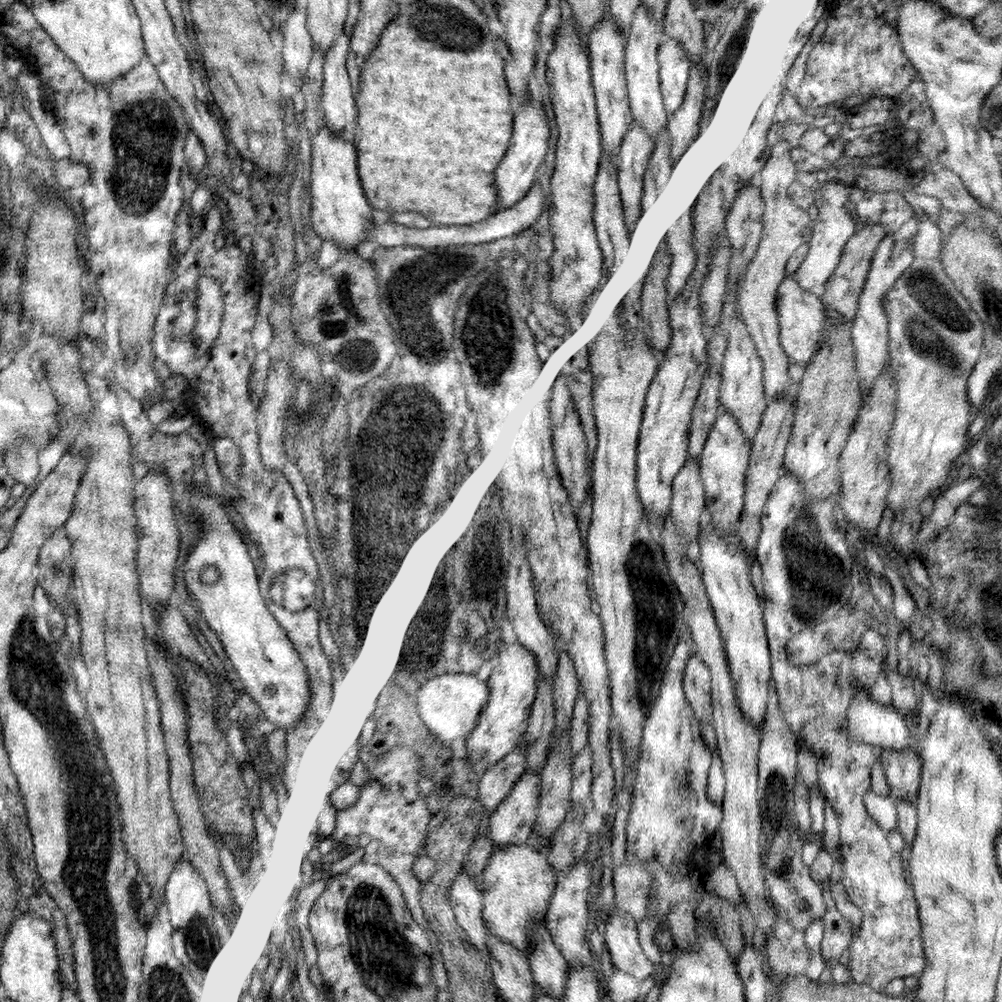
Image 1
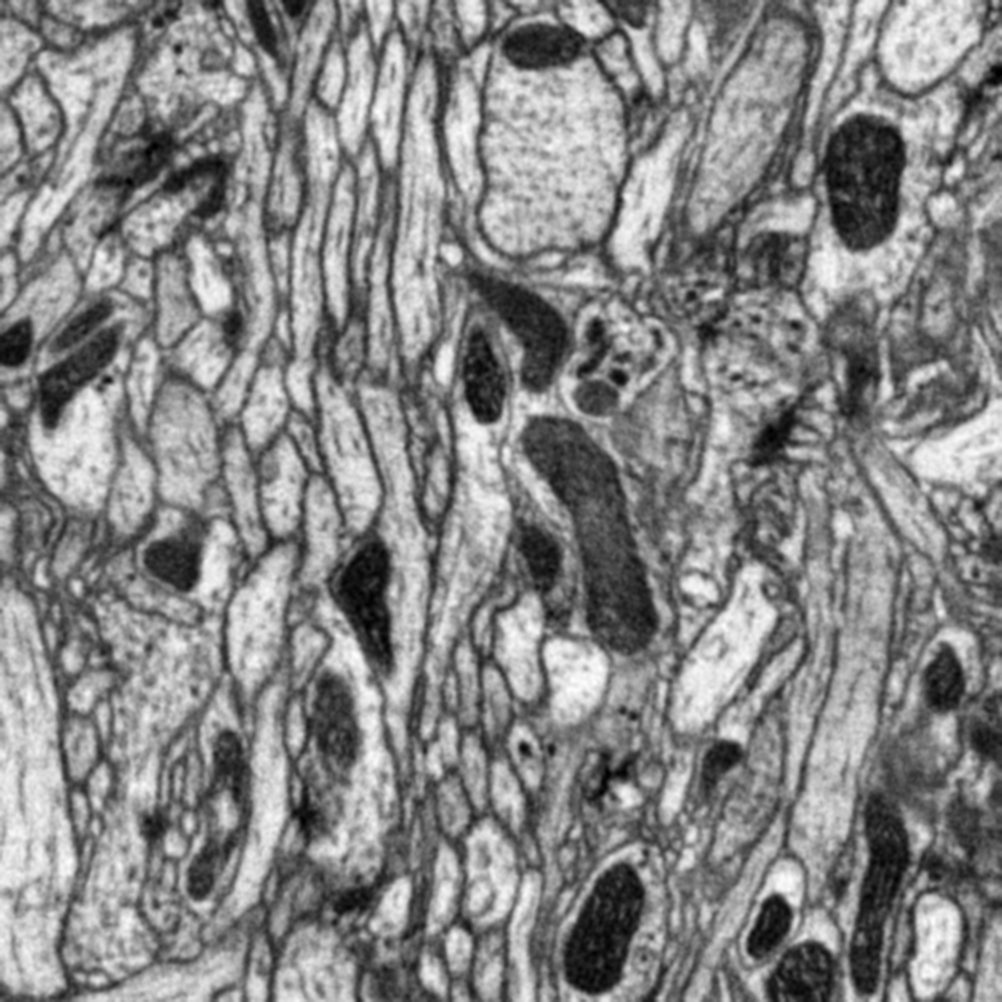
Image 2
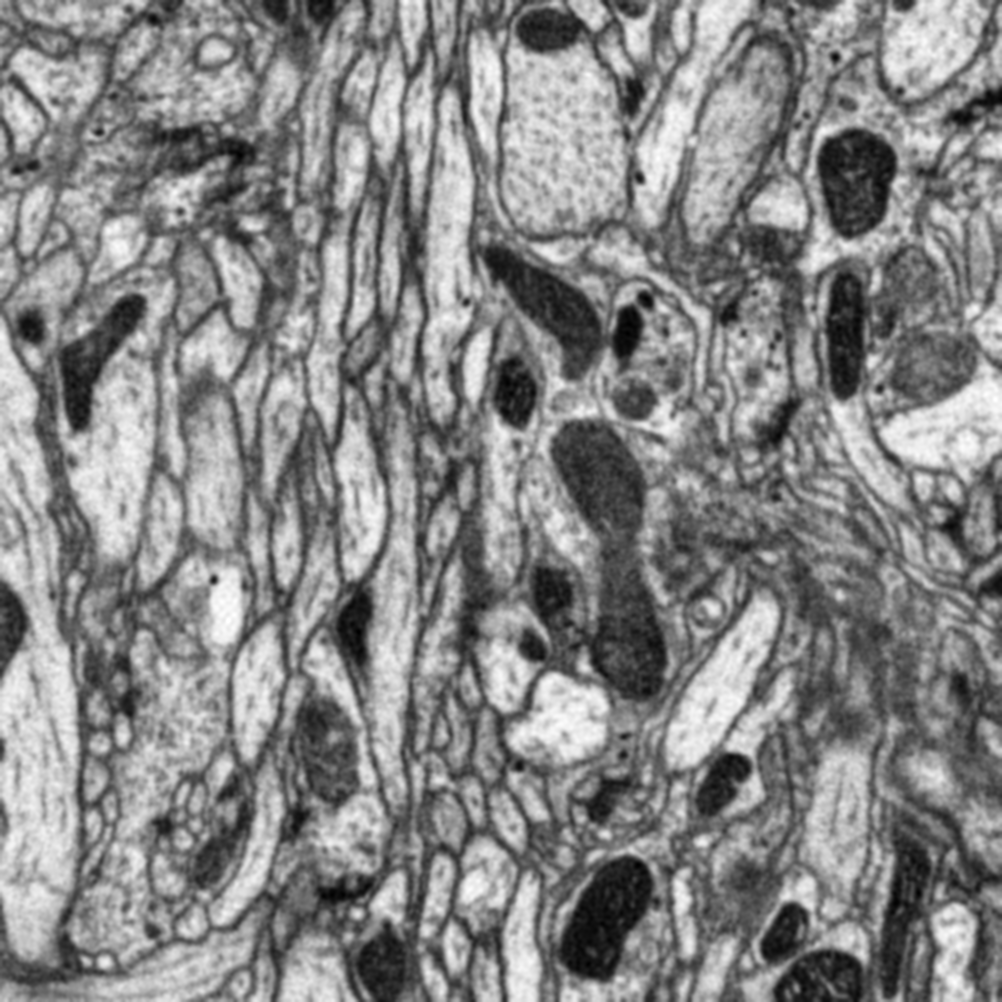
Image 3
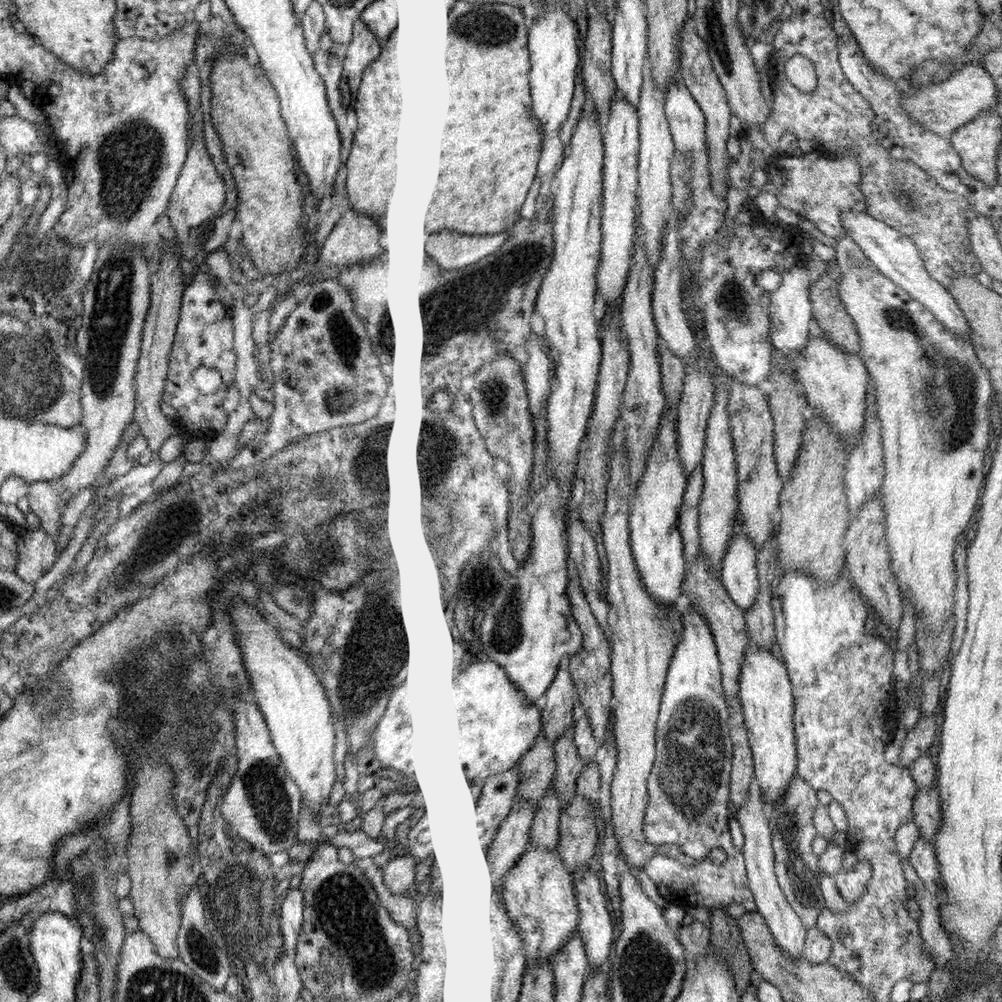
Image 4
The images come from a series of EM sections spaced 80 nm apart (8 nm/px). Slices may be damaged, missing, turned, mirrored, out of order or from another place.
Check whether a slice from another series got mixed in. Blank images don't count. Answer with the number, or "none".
none

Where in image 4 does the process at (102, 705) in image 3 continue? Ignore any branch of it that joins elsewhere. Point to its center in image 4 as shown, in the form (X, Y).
(918, 742)

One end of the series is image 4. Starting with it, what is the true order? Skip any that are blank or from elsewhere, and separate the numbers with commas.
4, 3, 2, 1

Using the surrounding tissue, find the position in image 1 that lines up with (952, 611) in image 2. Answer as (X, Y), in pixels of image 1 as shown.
(19, 581)

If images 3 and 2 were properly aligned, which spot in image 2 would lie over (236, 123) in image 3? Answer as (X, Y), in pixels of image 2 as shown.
(222, 135)

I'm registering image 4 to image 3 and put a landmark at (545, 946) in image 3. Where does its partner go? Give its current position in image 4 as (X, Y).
(414, 964)

